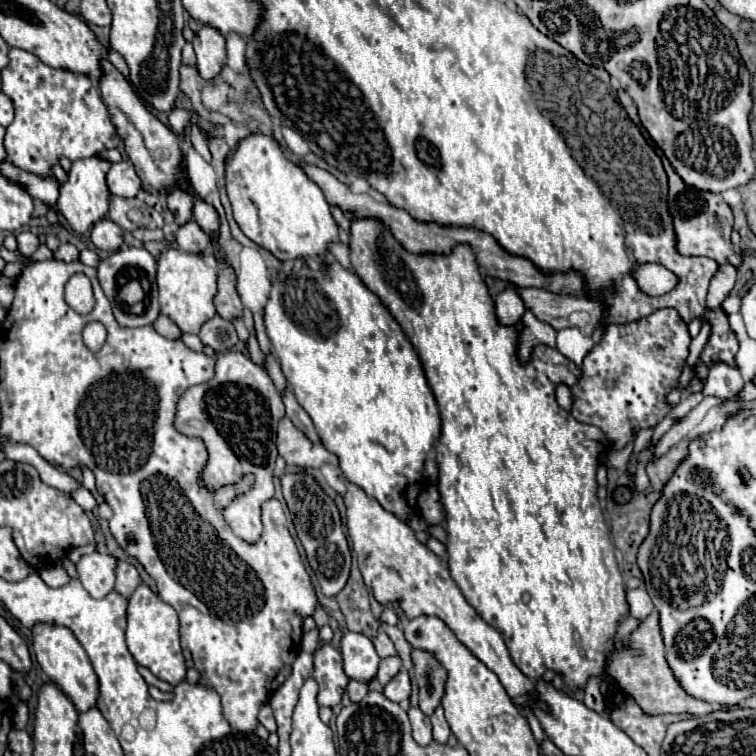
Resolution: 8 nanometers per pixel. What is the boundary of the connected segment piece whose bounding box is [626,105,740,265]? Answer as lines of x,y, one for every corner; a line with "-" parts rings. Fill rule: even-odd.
635,105
626,108
626,112
630,120
639,126
639,130
661,158
666,175
668,175
668,205
670,205
670,215
674,217
674,233
678,237
678,253
686,255
686,257
710,257
714,259
718,265
722,263
732,263
732,265
740,265
740,253
734,251
732,243
730,243
730,231
732,231
732,209
728,207
728,203
722,199
722,195
710,193
710,191
698,191
694,187
688,187
672,169
672,165
668,163
668,159
664,156
660,148
652,141
650,135
641,124
638,116
638,110

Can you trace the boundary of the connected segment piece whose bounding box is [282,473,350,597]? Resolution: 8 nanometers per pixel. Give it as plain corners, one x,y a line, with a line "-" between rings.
286,473
282,477
282,493
288,503
288,509
292,513
292,523
296,529
296,535
306,549
308,563
320,583
320,589
326,597
334,597
342,591
342,587
348,581
350,573
350,549
348,541
342,531
340,513
334,501
320,489
320,485
314,481
314,477
306,473

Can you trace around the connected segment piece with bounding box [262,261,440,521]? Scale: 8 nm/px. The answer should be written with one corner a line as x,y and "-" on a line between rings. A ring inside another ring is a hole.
338,261
322,263
320,269
310,269
304,263
298,271
294,271
294,275
284,275
284,271
278,271
272,277
270,297
268,297
268,303
264,305
262,313
264,313
266,333
268,333
270,341
272,341
272,353
278,357
282,373
284,373
288,385
292,387
298,403
312,417
312,421
316,425
316,431
318,431
318,435
322,439
322,445
338,457
344,477
350,483
356,483
358,487
362,487
384,509
396,513
402,521
406,521
406,515
416,511
416,499
418,499
420,489
422,489
424,457
440,437
440,413
438,413
438,405
434,401
434,395
430,393
430,385
426,381
424,369
422,369
422,365
418,361
418,355
414,353
414,347
410,345
408,337
402,333
402,327
394,321
394,317
390,317
390,311
382,305
380,297
374,297
374,293
370,293
370,289
366,289
366,285
362,285
362,279
356,273
352,273
350,269
342,267

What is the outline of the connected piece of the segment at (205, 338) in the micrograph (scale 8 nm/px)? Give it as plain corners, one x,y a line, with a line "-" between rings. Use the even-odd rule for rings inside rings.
214,315
210,321
206,321
202,325
198,337
200,337
200,341
204,345
210,345
216,353
230,351
236,345
236,341
238,341
234,325
230,321
224,321
218,315

